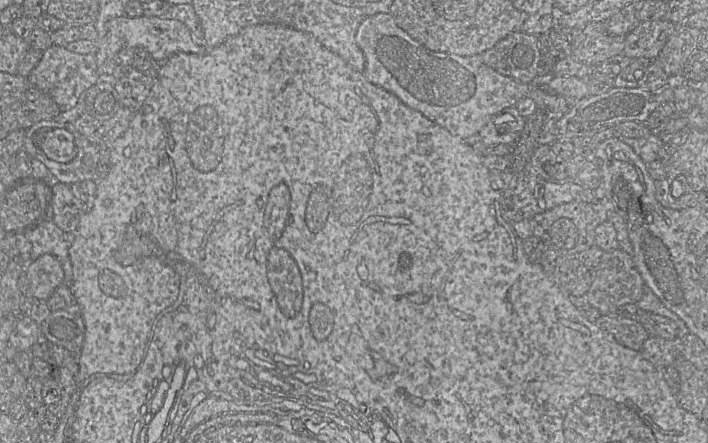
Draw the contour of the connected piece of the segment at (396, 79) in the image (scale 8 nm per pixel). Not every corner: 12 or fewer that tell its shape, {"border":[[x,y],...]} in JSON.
{"border":[[390,13],[355,39],[367,81],[463,140],[528,97],[480,55],[428,49]]}

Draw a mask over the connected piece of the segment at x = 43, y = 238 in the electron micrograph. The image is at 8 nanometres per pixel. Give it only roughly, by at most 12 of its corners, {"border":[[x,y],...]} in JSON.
{"border":[[44,220],[25,237],[32,245],[30,261],[44,254],[56,257],[71,285],[69,248],[74,233]]}

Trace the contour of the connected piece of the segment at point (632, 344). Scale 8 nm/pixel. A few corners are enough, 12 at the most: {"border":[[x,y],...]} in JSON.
{"border":[[618,313],[597,325],[636,351],[650,337],[640,322]]}

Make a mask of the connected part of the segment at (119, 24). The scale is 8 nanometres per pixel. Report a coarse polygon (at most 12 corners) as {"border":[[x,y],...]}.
{"border":[[170,16],[116,17],[98,40],[97,70],[122,48],[157,62],[209,48]]}

